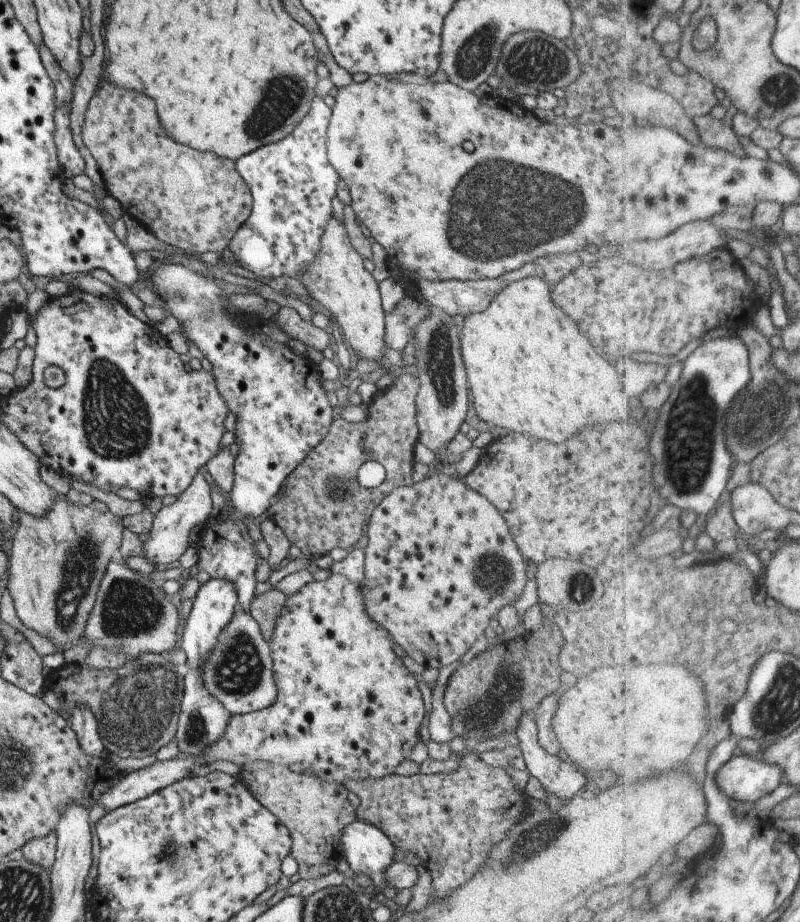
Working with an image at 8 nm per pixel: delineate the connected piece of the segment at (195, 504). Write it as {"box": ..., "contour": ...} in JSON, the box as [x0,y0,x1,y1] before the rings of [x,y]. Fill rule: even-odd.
{"box":[143,471,212,565],"contour":[[[205,471],[197,472],[189,483],[189,486],[180,495],[176,496],[176,501],[173,502],[173,504],[161,507],[152,518],[152,525],[148,532],[150,538],[143,544],[144,558],[147,562],[151,562],[151,564],[169,564],[169,562],[174,562],[175,565],[175,560],[177,560],[180,554],[188,547],[187,536],[189,536],[191,528],[202,524],[203,520],[208,519],[209,512],[211,512],[211,499],[209,499],[211,490],[209,490],[209,488],[211,488],[212,485],[207,483],[203,475],[204,473]]]}

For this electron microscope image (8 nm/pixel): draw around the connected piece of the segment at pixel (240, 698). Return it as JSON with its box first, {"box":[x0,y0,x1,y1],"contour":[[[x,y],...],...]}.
{"box":[200,609,276,716],"contour":[[[235,609],[229,622],[218,632],[215,644],[200,668],[205,690],[229,716],[265,708],[275,699],[276,686],[268,643],[262,637],[257,621],[247,611]]]}

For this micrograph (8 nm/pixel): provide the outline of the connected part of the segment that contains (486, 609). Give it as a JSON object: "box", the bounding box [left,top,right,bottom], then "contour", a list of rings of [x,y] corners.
{"box":[361,473,528,668],"contour":[[[437,473],[425,477],[419,482],[412,482],[409,486],[397,487],[389,491],[383,500],[371,511],[365,530],[366,547],[364,548],[364,578],[361,580],[361,592],[364,596],[366,615],[375,624],[383,627],[394,640],[397,646],[405,650],[407,656],[416,663],[420,662],[425,668],[437,668],[447,666],[458,660],[469,650],[469,647],[489,624],[491,618],[495,618],[496,612],[506,605],[511,605],[521,596],[523,586],[528,578],[525,577],[526,564],[518,551],[518,546],[510,533],[505,519],[499,511],[482,494],[471,490],[462,479],[456,479],[451,475]]]}

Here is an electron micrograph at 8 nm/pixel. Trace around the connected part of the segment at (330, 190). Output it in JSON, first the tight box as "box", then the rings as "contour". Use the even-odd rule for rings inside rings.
{"box":[227,97,339,279],"contour":[[[312,97],[309,112],[289,134],[277,142],[258,146],[234,162],[238,175],[249,188],[252,209],[245,222],[231,237],[227,249],[235,255],[237,265],[257,276],[289,276],[297,279],[320,250],[321,233],[331,214],[331,198],[335,196],[335,186],[339,179],[326,157],[326,128],[330,123],[331,113],[331,107],[325,104],[322,97]]]}

